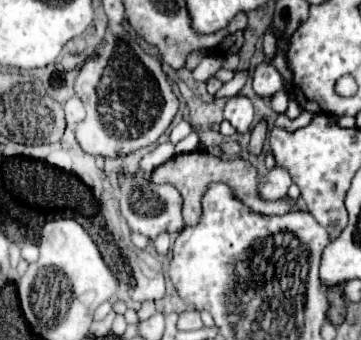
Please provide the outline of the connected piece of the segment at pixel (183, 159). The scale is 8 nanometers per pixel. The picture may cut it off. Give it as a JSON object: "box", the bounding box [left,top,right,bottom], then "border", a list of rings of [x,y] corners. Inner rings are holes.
{"box":[150,152,290,226],"border":[[[194,152],[194,154],[178,154],[174,158],[170,158],[166,164],[162,164],[160,168],[156,168],[152,172],[150,178],[154,184],[170,184],[174,186],[178,192],[182,192],[182,200],[186,202],[186,210],[196,212],[196,220],[184,220],[188,226],[198,224],[200,220],[200,198],[206,190],[206,186],[210,182],[224,182],[228,184],[234,194],[252,210],[260,212],[260,214],[288,214],[290,212],[290,202],[288,200],[264,200],[258,194],[258,178],[256,178],[256,168],[242,158],[234,158],[234,160],[220,160],[210,156],[208,152]]]}

